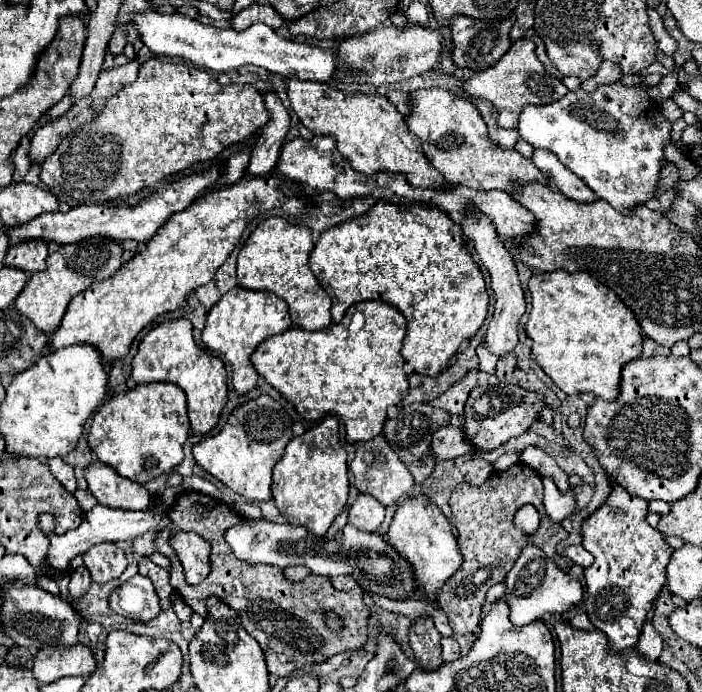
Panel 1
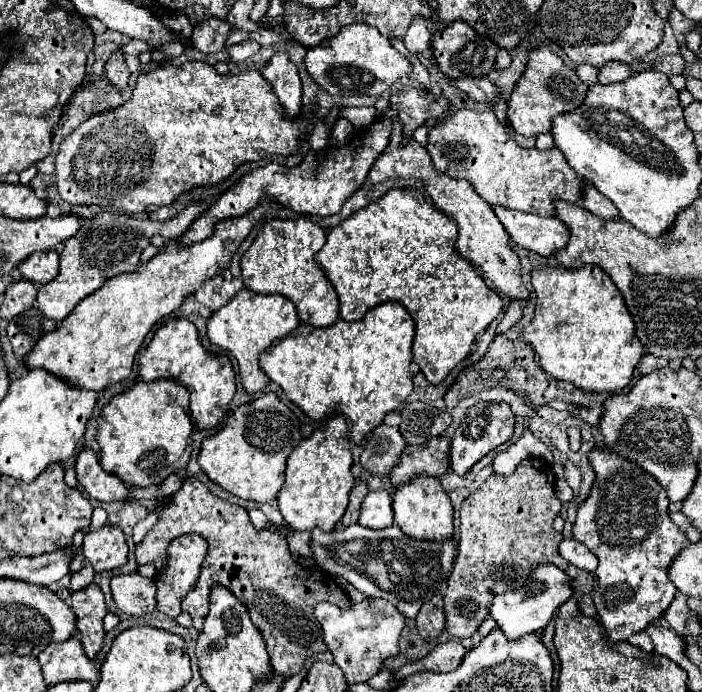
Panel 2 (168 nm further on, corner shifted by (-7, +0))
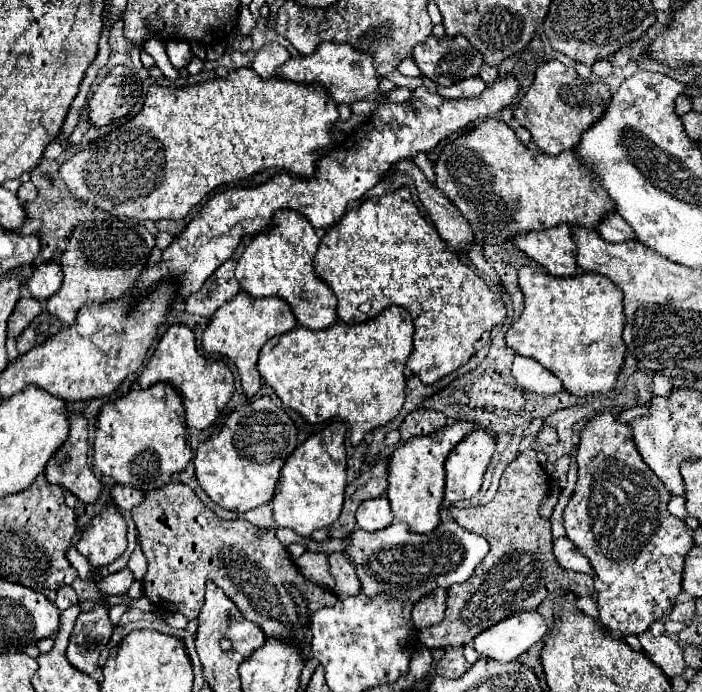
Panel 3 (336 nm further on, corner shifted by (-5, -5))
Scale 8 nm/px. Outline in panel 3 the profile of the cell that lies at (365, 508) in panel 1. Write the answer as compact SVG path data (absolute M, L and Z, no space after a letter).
M385 494L379 498L365 500L357 508L357 524L363 530L383 530L391 526L391 522L393 522L393 514L391 514L389 500Z

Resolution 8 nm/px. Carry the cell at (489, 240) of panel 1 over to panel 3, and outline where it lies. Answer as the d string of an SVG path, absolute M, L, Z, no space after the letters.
M401 160L395 166L395 170L405 172L405 174L409 174L415 180L415 186L417 186L417 192L419 192L419 200L427 208L431 220L435 222L435 228L437 228L439 236L455 252L465 254L467 248L473 244L473 234L471 234L471 226L461 216L461 212L443 196L441 190L437 190L437 186L433 186L433 184L427 182L427 178L415 166L415 162Z

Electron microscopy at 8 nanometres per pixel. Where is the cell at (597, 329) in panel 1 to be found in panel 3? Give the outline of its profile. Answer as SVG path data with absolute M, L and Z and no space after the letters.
M531 266L519 268L519 288L525 296L525 310L505 334L507 346L515 354L535 358L543 368L553 372L563 382L563 388L573 396L587 396L595 392L605 394L613 390L627 350L621 340L625 314L623 314L623 294L619 292L619 288L615 288L615 284L601 274L581 272L571 278L555 278L545 270L533 272Z

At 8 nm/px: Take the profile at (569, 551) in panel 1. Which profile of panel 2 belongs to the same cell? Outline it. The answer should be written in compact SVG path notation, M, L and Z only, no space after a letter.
M563 539L559 545L559 555L567 559L571 565L581 567L585 571L595 571L599 565L599 559L577 539Z

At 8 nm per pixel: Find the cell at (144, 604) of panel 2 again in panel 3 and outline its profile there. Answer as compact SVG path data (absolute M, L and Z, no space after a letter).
M123 568L123 570L115 572L115 574L105 576L101 582L96 583L96 587L101 592L105 592L105 594L117 594L117 596L121 596L121 594L125 594L129 590L129 586L133 582L135 582L133 572L129 568Z

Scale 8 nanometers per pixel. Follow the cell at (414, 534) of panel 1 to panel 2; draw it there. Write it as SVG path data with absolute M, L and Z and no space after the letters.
M417 477L411 483L401 485L393 495L395 525L405 531L405 535L421 541L447 541L455 535L453 525L453 507L447 493L441 489L435 477Z

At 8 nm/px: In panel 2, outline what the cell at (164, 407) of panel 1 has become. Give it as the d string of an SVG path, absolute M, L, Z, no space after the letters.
M157 379L151 383L139 381L129 391L115 395L101 411L97 443L101 447L101 467L115 473L127 487L147 487L163 483L167 475L187 467L191 459L191 433L193 423L189 417L189 389L171 379Z

